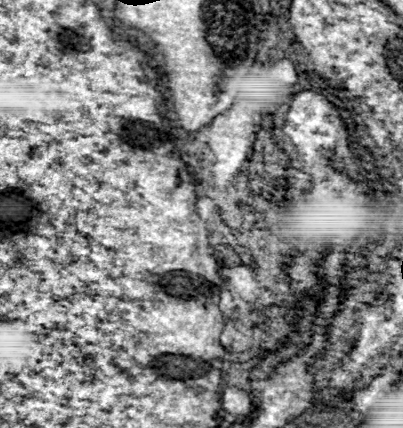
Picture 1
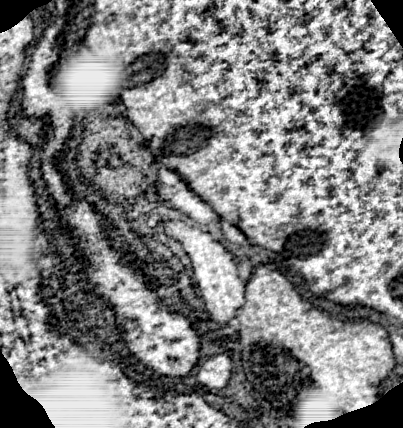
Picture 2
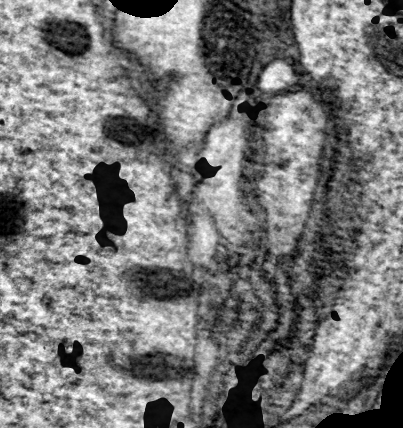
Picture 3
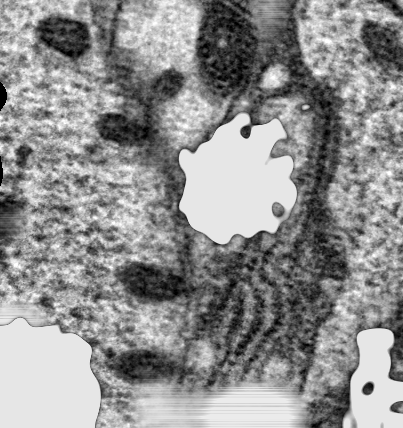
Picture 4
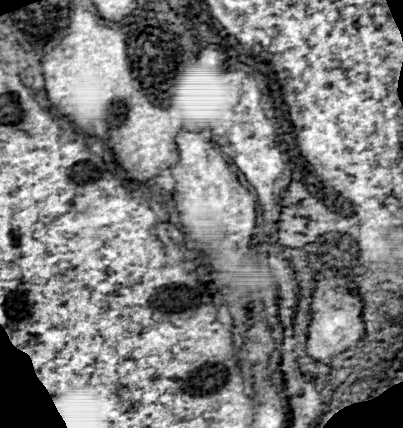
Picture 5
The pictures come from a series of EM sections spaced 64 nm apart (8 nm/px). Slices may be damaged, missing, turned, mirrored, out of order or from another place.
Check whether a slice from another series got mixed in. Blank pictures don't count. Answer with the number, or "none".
none

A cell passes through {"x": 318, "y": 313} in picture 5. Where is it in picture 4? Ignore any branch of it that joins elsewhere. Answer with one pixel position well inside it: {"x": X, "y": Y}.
{"x": 275, "y": 372}

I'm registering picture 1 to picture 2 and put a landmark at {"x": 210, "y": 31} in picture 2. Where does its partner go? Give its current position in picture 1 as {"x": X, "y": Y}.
{"x": 92, "y": 361}

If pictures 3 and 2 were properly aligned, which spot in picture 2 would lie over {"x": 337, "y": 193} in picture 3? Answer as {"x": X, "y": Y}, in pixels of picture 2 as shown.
{"x": 101, "y": 307}

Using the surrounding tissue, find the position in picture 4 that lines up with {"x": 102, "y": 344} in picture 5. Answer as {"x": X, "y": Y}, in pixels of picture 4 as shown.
{"x": 57, "y": 290}

